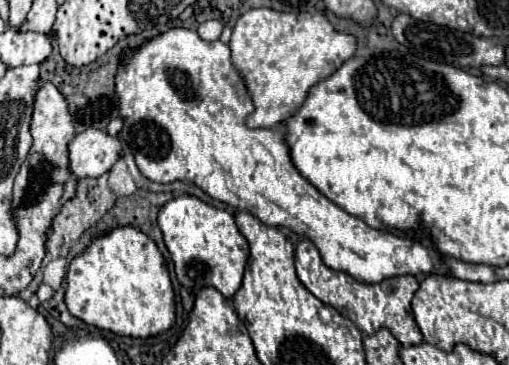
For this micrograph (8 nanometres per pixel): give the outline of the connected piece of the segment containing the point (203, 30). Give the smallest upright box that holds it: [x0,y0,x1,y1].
[198,21,222,41]

